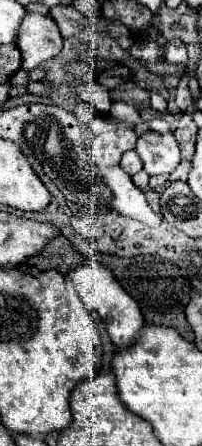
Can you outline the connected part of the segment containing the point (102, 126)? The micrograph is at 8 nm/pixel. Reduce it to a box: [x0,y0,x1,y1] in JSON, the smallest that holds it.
[75,100,161,228]

